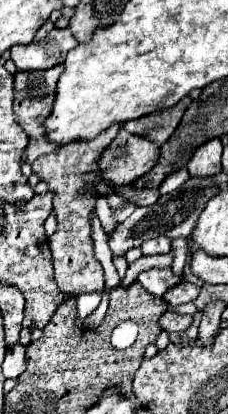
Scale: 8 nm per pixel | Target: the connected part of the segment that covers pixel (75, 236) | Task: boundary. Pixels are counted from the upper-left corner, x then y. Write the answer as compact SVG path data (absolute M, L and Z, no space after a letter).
M113 125L101 131L97 139L91 141L77 141L77 143L67 143L65 147L55 149L53 153L41 155L33 163L33 171L49 183L49 191L53 191L53 211L57 217L57 231L49 237L51 253L53 253L53 265L55 265L55 283L57 287L67 293L67 295L81 295L89 291L101 291L105 287L103 283L103 267L93 255L93 241L91 241L91 223L89 223L89 213L95 207L97 193L87 191L84 195L78 194L79 189L85 185L81 179L83 173L93 171L99 175L97 159L101 151L113 141L113 135L117 135L121 127Z

